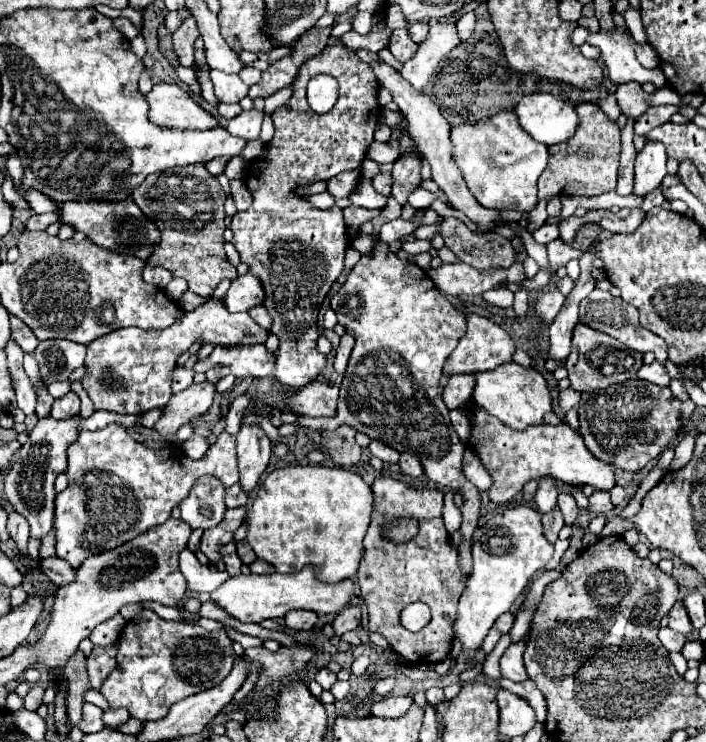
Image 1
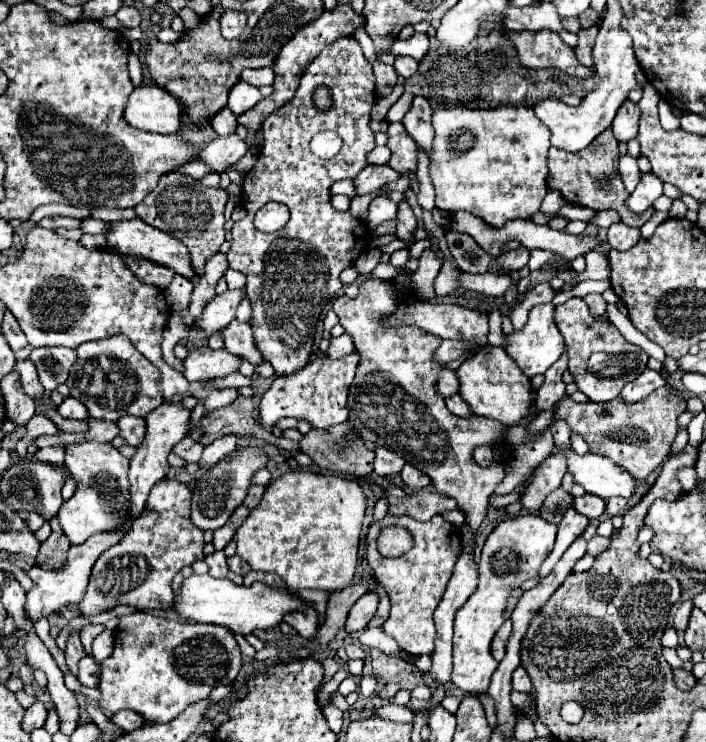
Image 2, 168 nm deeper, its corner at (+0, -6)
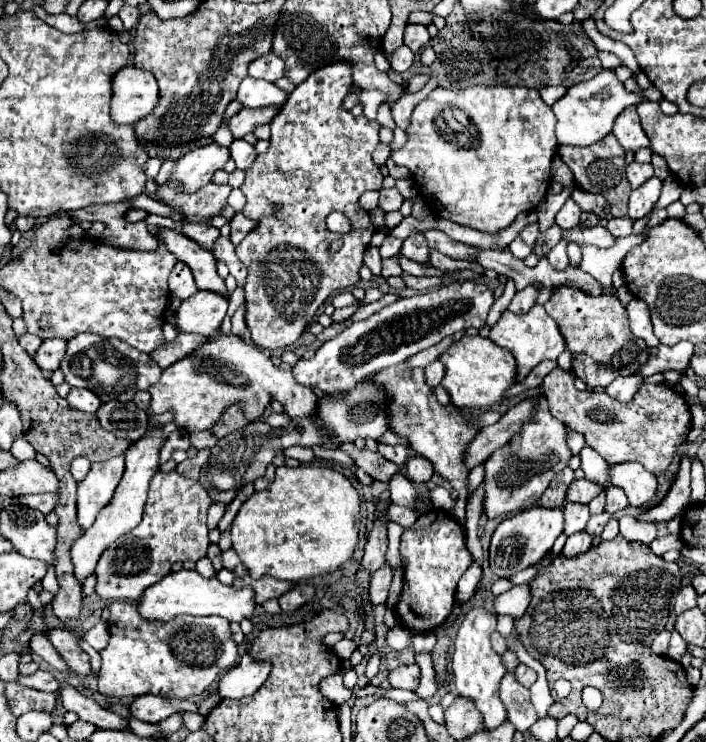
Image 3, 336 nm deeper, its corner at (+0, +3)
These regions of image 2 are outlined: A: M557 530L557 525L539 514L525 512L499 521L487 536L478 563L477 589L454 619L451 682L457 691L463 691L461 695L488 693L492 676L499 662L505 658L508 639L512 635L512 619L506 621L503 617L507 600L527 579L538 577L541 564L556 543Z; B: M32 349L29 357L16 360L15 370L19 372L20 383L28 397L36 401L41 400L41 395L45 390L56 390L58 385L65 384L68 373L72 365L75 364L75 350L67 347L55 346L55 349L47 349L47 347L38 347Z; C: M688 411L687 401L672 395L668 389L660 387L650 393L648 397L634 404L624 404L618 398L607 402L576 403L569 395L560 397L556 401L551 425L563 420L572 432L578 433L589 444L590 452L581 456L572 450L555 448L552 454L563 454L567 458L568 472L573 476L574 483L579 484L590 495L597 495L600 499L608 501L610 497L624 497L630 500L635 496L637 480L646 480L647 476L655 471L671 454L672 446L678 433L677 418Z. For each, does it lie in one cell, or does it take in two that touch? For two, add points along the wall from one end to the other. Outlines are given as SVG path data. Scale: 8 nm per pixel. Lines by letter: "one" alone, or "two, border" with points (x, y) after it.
A: two, border (505, 621), (494, 633), (489, 647), (490, 653), (498, 662)
B: two, border (29, 357), (36, 368), (38, 380), (46, 389)
C: two, border (589, 452), (606, 456), (622, 466), (636, 480)

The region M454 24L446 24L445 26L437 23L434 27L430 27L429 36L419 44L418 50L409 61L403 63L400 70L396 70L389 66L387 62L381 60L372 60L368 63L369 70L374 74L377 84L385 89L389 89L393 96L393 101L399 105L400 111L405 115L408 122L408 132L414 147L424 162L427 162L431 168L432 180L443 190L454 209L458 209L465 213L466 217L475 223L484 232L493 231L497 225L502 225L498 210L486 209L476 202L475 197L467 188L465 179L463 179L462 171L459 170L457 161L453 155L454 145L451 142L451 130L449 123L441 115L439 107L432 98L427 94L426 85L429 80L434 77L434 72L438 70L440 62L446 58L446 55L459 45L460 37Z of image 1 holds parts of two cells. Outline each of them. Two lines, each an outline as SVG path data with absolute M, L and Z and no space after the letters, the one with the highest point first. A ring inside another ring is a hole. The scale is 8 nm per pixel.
M437 23L434 27L430 27L429 36L419 44L414 57L403 63L400 73L415 90L427 91L426 85L434 77L440 62L459 45L460 37L457 32L455 23L445 26Z
M372 60L368 63L369 70L374 74L377 84L385 89L389 89L393 96L393 101L399 105L400 111L405 115L408 122L408 132L414 147L424 162L427 162L431 168L432 180L439 185L440 190L443 190L454 209L458 209L465 213L466 217L475 223L484 232L493 231L497 225L502 225L498 210L486 209L476 202L475 197L467 188L465 179L463 179L462 171L459 170L457 161L453 155L454 145L451 142L451 130L449 123L441 115L439 107L432 98L427 94L427 91L420 92L414 89L410 83L403 79L400 70L396 70L389 66L387 62L381 60Z

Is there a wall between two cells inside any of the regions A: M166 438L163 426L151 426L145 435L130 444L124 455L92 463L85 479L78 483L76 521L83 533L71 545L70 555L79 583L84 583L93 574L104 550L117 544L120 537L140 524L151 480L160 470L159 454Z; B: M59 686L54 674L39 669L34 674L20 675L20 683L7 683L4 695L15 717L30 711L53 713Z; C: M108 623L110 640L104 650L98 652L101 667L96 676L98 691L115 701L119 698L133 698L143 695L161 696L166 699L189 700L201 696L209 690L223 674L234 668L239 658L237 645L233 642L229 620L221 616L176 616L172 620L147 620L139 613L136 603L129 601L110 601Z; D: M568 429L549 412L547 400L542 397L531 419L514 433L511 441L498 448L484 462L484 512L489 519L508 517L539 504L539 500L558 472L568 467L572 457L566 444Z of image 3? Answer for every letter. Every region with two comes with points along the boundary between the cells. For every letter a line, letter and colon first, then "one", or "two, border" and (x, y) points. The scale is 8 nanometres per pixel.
A: two, border (124, 455), (124, 470), (110, 500), (96, 514), (94, 522), (83, 532)
B: two, border (20, 683), (41, 691), (56, 692)
C: one
D: one

